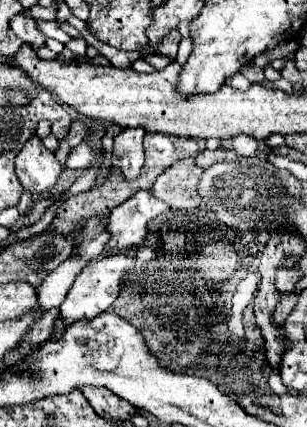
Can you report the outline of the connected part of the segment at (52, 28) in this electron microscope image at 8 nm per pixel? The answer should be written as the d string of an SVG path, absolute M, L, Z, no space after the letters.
M35 18L35 22L37 22L37 26L41 28L41 32L43 32L43 34L45 34L47 38L51 36L51 38L59 40L61 44L69 40L69 36L67 36L67 34L65 34L65 32L63 32L63 30L61 30L61 28L57 26L57 24L55 24L55 22L47 22L47 20L39 20L39 18Z

